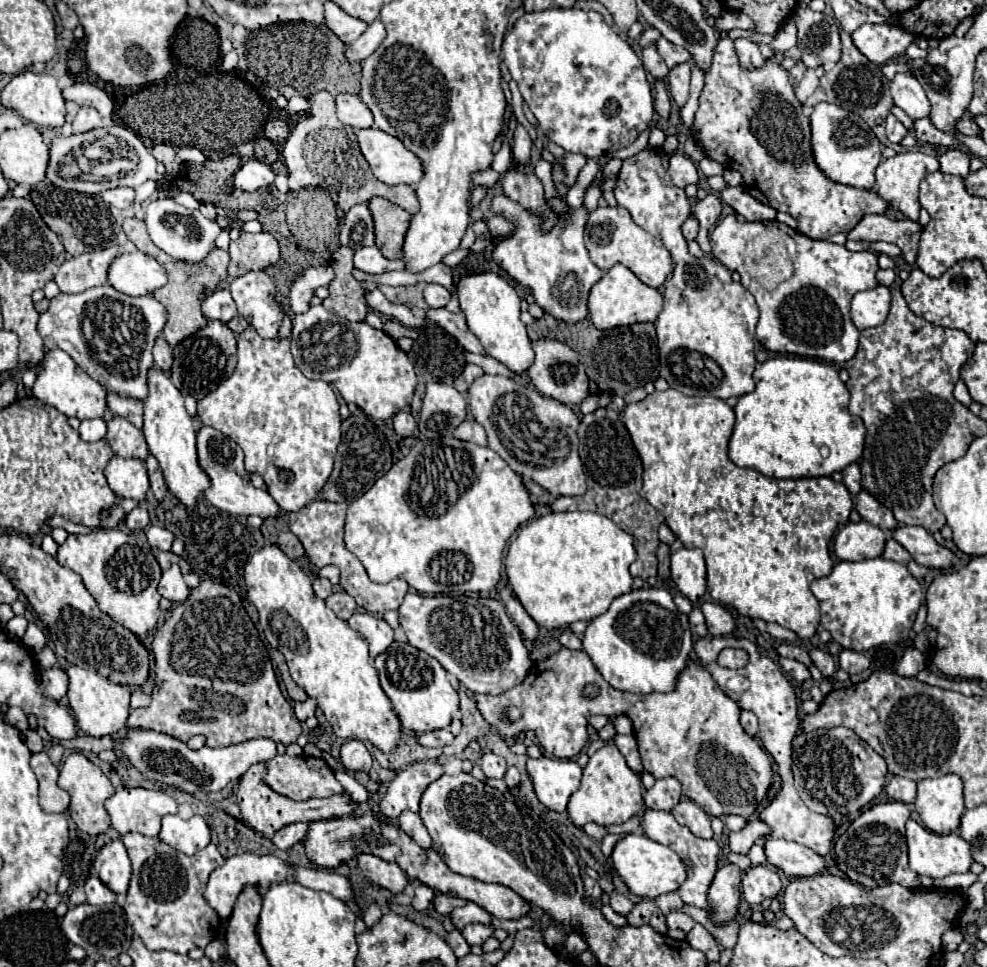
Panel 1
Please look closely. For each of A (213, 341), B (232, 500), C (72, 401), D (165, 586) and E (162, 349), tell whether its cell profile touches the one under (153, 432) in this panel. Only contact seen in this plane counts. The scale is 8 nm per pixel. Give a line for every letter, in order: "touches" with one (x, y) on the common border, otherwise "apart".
A: touches (175, 385)
B: touches (200, 466)
C: apart
D: apart
E: touches (161, 369)

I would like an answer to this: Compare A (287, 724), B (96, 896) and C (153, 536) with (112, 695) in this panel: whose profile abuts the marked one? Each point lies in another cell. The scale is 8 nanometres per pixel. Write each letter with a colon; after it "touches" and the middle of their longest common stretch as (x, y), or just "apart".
A: touches (127, 718)
B: apart
C: apart

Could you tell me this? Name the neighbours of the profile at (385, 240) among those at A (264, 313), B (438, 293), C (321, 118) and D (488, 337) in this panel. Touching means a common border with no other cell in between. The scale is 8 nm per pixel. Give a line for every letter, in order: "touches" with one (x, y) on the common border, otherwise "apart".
A: apart
B: apart
C: touches (391, 202)
D: apart

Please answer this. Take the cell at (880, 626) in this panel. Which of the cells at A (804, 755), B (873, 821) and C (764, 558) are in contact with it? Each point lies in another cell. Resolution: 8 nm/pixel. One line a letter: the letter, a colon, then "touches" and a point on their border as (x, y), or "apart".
A: apart
B: apart
C: touches (815, 595)

